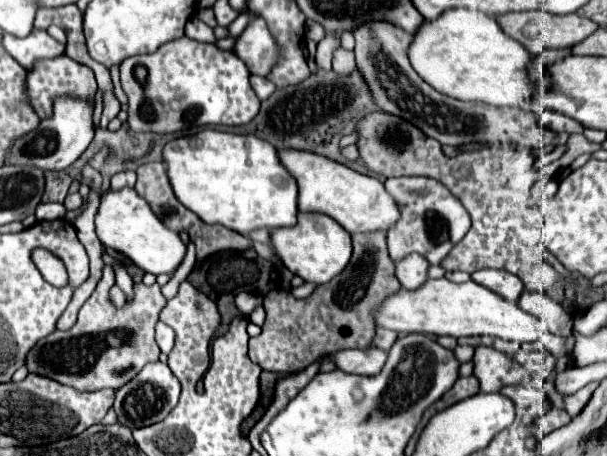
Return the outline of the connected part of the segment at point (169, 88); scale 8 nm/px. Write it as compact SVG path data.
M188 37L168 41L156 53L134 55L122 61L120 81L128 95L128 125L132 131L178 133L204 125L246 125L258 109L260 99L250 87L246 65L230 51Z

